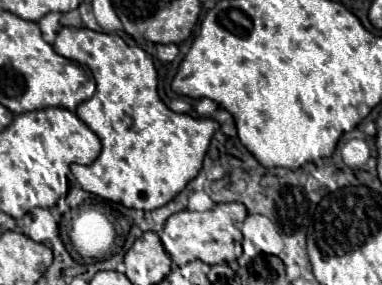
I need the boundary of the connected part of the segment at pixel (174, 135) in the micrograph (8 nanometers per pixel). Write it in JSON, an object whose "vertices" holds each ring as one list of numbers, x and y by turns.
{"vertices":[[65,26,53,42,57,54,89,66,97,90,93,100,77,106,77,116,101,138,103,150,89,166,71,164,83,190,127,208,155,210,175,198,203,164,205,152,219,124,211,118,175,114,157,96,153,58,137,46,127,46,117,34]]}

